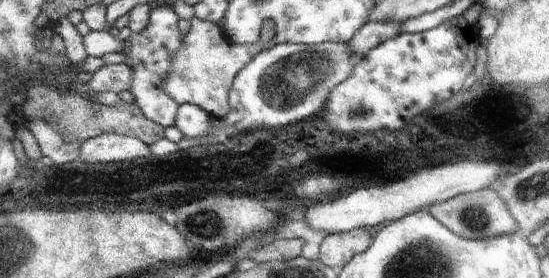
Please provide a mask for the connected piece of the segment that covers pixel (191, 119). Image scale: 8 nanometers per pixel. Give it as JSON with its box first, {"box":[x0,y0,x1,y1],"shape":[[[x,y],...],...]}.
{"box":[174,103,212,138],"shape":[[[192,103],[179,105],[179,114],[174,126],[182,133],[184,138],[204,138],[212,134],[211,116],[199,106]]]}

